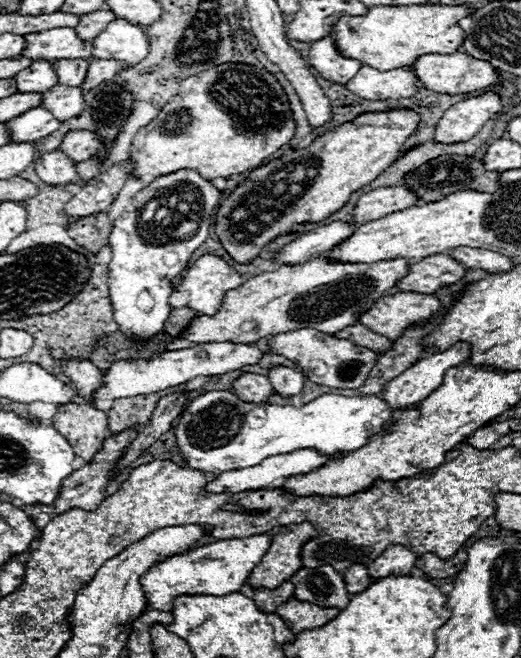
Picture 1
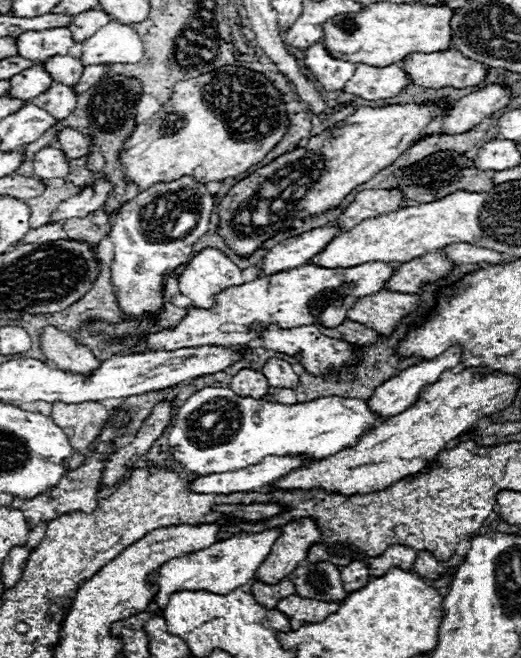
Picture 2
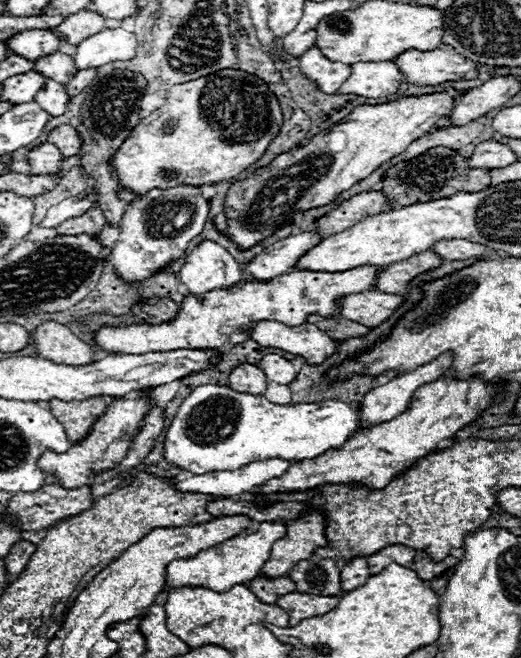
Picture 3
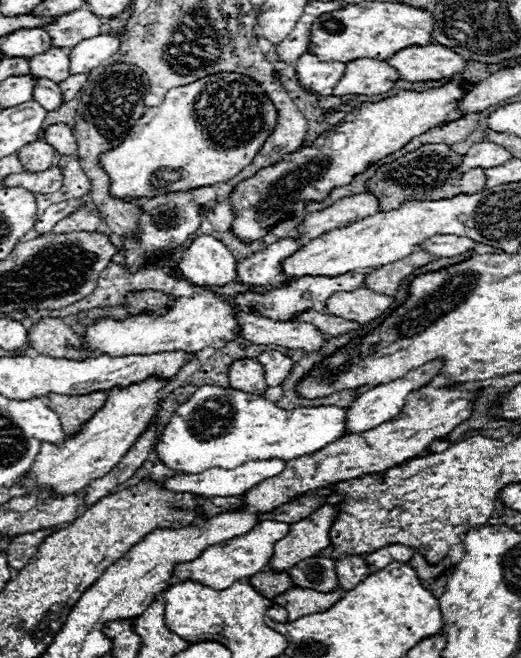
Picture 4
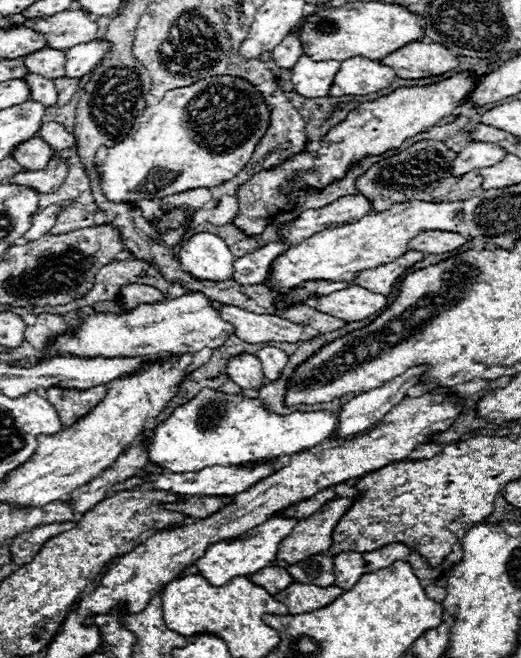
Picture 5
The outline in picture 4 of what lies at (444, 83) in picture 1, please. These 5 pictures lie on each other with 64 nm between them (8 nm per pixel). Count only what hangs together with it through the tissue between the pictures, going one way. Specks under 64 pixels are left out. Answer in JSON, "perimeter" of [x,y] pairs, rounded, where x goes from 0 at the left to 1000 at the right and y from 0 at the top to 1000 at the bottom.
{"perimeter":[[[845,67],[787,70],[760,79],[741,94],[752,97],[768,109],[768,119],[783,125],[868,119],[894,103],[894,91],[883,82]]]}

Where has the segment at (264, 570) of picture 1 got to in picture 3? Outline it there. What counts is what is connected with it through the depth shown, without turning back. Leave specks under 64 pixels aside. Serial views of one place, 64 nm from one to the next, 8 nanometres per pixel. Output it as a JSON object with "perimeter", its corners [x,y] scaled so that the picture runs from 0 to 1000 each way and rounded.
{"perimeter":[[[599,778],[557,790],[549,793],[549,815],[526,824],[518,848],[499,863],[499,872],[537,878],[553,872],[576,851],[595,848],[599,839],[622,827],[622,781]]]}

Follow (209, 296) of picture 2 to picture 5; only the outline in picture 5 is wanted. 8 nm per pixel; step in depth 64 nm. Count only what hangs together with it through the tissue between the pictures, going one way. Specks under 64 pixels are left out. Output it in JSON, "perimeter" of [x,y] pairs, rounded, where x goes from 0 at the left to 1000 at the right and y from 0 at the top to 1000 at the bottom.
{"perimeter":[[[403,353],[372,356],[345,380],[342,398],[376,426],[426,429],[445,422],[449,389],[422,359]]]}

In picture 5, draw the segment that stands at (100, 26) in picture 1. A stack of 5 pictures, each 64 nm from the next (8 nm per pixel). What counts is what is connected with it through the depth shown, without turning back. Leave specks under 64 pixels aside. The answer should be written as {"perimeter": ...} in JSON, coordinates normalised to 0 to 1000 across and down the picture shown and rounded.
{"perimeter":[[[154,12],[115,18],[115,24],[92,24],[54,40],[69,43],[69,49],[84,49],[84,55],[92,55],[92,73],[107,76],[131,76],[154,64],[180,61],[188,52],[184,30]]]}

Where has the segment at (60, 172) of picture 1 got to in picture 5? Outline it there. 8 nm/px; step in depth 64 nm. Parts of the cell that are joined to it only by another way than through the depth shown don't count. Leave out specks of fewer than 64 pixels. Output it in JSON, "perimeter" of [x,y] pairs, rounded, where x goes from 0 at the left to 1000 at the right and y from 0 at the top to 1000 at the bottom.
{"perimeter":[[[69,210],[69,213],[54,213],[54,219],[38,219],[38,225],[23,231],[23,237],[46,258],[77,258],[92,252],[92,246],[104,237],[104,228],[84,213]]]}

